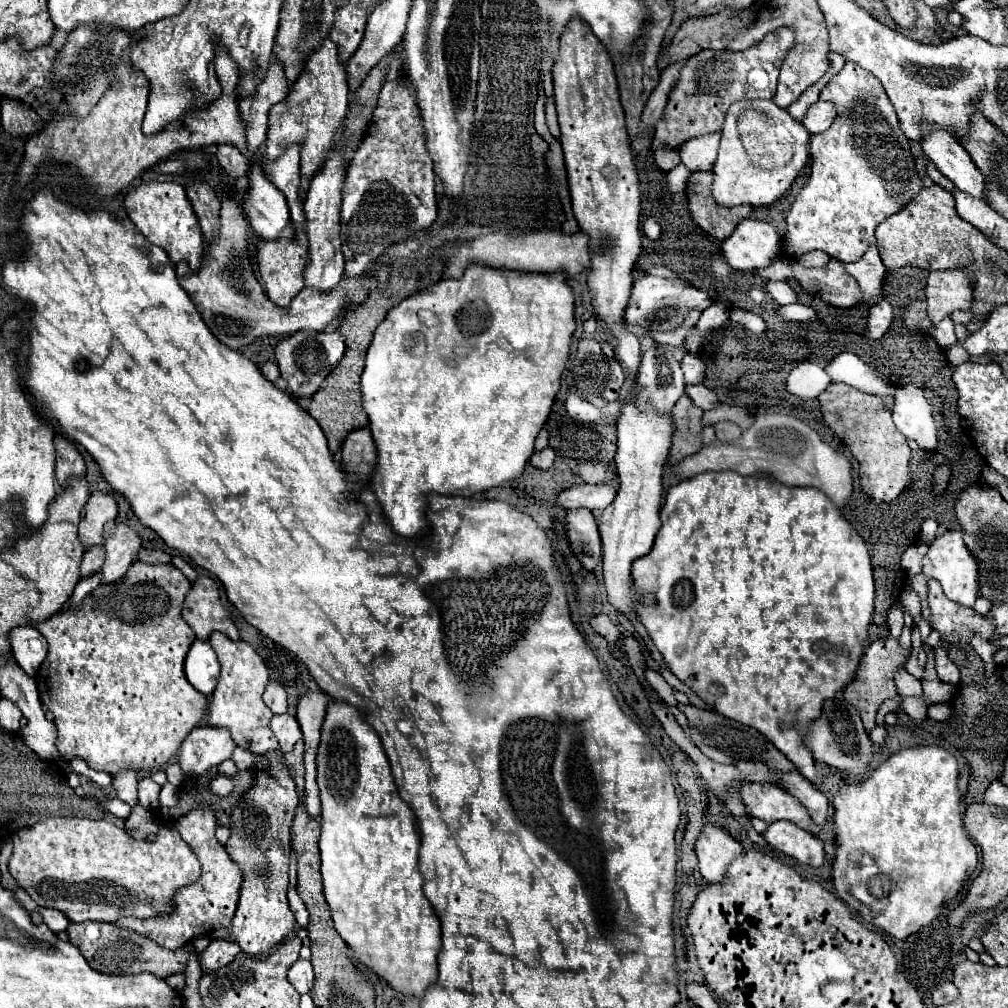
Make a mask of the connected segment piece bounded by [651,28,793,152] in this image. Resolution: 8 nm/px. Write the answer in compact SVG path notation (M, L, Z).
M781 28L775 34L767 34L759 44L743 52L727 50L701 50L687 60L677 84L669 94L669 100L661 122L656 124L653 138L655 152L661 145L679 148L685 140L719 132L727 114L727 108L737 100L773 98L777 88L777 76L787 50L793 46L793 34L789 28Z

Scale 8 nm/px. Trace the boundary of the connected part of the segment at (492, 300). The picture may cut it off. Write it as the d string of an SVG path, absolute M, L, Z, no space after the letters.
M471 264L463 278L459 280L441 280L435 286L417 292L409 296L407 300L399 302L385 320L377 326L375 338L367 352L365 370L361 374L361 408L365 410L369 418L369 430L377 448L377 468L371 478L371 488L377 496L377 502L381 504L383 518L389 522L393 534L409 540L421 540L427 530L427 496L434 492L444 496L465 496L480 494L501 486L509 480L515 480L523 474L525 464L529 462L533 454L533 442L543 428L555 394L559 390L561 372L565 370L565 362L569 358L569 342L575 332L575 316L573 316L573 292L565 284L565 278L561 274L551 276L535 276L535 274L521 274L521 272L503 272L493 268L483 268L477 264Z

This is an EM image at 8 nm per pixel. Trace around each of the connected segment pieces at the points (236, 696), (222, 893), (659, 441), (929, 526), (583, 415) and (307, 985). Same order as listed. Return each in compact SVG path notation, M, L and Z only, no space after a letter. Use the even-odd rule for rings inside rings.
M213 632L209 638L209 644L213 646L219 662L221 662L221 676L219 684L213 690L213 696L209 700L209 712L207 712L207 726L211 728L227 728L233 736L233 742L239 748L245 748L255 754L265 754L271 750L277 750L277 738L273 736L269 728L269 720L273 712L267 708L267 704L261 700L267 684L269 684L269 672L263 660L255 654L255 650L243 642L243 640L229 640L221 632Z
M207 806L197 808L197 810L189 812L187 816L179 818L179 822L177 822L179 834L191 846L191 850L197 854L197 858L201 862L203 872L201 872L199 880L177 890L177 894L171 900L173 902L171 910L167 914L157 916L157 918L147 918L147 920L121 918L115 924L119 928L129 928L133 932L139 932L139 934L155 940L163 948L171 948L171 950L177 950L201 936L211 936L211 932L217 928L227 928L235 916L235 908L237 908L237 900L239 900L241 870L231 862L231 858L225 852L225 846L217 842L215 828L217 828L215 812L209 810Z
M633 380L633 390L629 400L623 404L623 410L617 418L617 476L619 476L619 492L617 498L603 510L599 520L599 534L603 542L603 580L607 588L609 604L621 612L629 622L633 622L633 614L637 616L637 606L655 606L653 594L635 594L631 564L649 554L655 534L661 526L659 506L661 506L661 476L667 462L667 452L671 448L671 436L675 432L675 418L671 412L657 414L653 410L641 412L637 408L637 392L641 386Z
M927 519L921 526L920 534L923 537L923 542L929 544L935 539L935 534L938 529L938 523L933 519Z
M575 394L567 396L565 408L567 408L569 416L575 418L575 420L579 420L579 422L593 422L593 424L603 424L605 422L605 416L603 416L601 408L589 404L587 400L581 400Z
M299 958L291 968L289 968L289 982L295 986L295 990L299 994L309 994L313 990L315 984L315 976L313 976L313 966L309 960Z

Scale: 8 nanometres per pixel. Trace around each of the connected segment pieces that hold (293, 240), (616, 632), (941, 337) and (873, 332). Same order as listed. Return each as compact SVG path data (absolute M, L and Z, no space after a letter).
M289 224L277 242L263 242L259 240L257 244L257 262L259 262L259 272L265 282L267 296L273 304L287 308L291 300L305 288L305 268L309 264L309 252L307 252L307 234L303 230L295 230L293 224Z
M597 614L595 618L591 618L591 626L595 632L599 632L605 640L609 640L613 644L617 644L621 640L619 626L607 614Z
M943 318L937 326L935 326L935 334L933 334L933 338L937 340L937 344L941 346L941 348L951 348L955 342L957 342L957 336L955 336L955 332L953 332L953 322L949 320L949 318Z
M887 300L877 302L875 306L871 306L869 310L869 328L867 328L867 336L873 340L879 340L885 336L885 332L889 330L893 322L893 306Z

